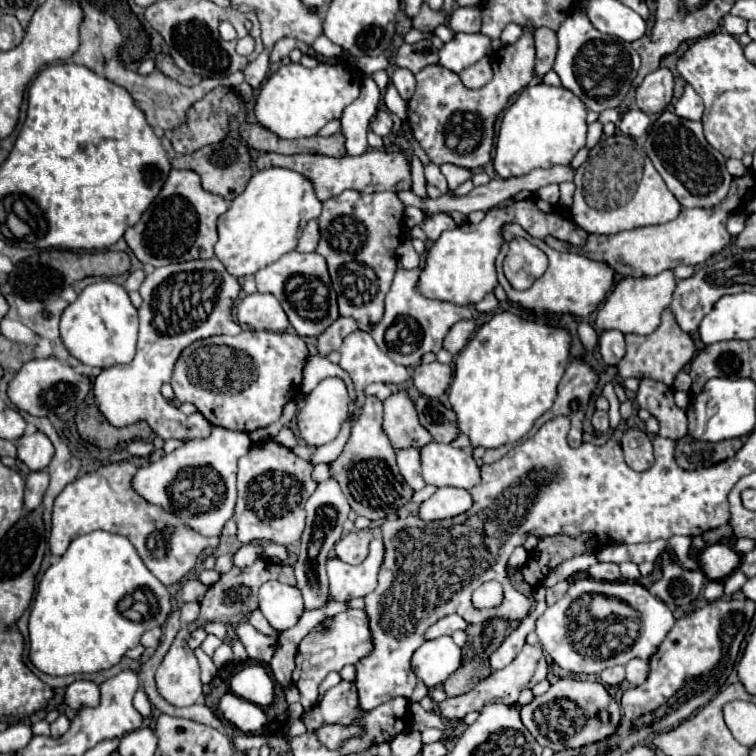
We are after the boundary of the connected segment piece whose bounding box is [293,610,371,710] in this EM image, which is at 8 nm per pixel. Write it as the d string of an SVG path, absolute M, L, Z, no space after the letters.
M347 610L347 612L341 612L337 616L331 618L331 630L319 630L319 626L323 624L317 624L301 642L299 642L299 652L295 656L295 672L293 672L293 684L299 688L301 692L301 704L305 710L313 708L315 702L317 702L317 686L321 684L321 680L329 674L329 672L339 672L343 666L347 664L357 664L359 658L367 656L371 652L371 632L369 632L369 624L367 624L367 614L363 610Z

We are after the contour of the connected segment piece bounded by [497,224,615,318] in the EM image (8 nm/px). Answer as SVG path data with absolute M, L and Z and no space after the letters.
M505 224L503 226L503 236L525 236L527 240L531 240L537 248L541 248L545 254L549 254L549 268L547 272L537 278L533 282L533 286L529 290L515 290L507 278L503 276L503 268L501 268L501 262L505 258L505 248L501 248L499 256L497 256L497 278L499 278L499 284L505 288L507 292L507 298L515 304L521 304L523 308L527 310L533 310L537 314L545 314L545 312L551 312L551 314L575 314L575 316L589 316L593 310L597 310L599 302L605 300L611 284L613 284L613 270L607 266L607 264L601 264L601 262L593 262L585 256L579 256L579 254L571 254L571 252L557 252L553 248L549 248L543 240L537 240L533 236L529 236L519 224Z

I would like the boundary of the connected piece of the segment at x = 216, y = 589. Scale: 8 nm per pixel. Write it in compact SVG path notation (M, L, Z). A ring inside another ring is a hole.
M259 560L249 568L231 568L229 572L221 574L219 582L215 582L213 586L209 586L207 594L201 600L201 616L199 616L199 624L205 622L225 622L225 624L237 624L241 622L247 614L251 614L251 610L257 608L257 590L263 582L267 580L279 580L285 582L289 586L295 586L295 572L293 572L293 564L289 562L269 562L269 560ZM245 588L249 590L249 594L245 594Z

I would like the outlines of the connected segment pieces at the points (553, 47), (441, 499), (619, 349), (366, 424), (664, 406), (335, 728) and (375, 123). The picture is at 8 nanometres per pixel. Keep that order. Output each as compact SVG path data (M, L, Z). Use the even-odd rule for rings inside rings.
M539 28L533 32L535 38L535 50L537 50L537 60L535 60L535 74L543 78L551 68L557 52L557 34L549 28Z
M437 488L437 492L425 500L419 508L419 518L423 520L443 520L463 514L471 508L471 494L463 488Z
M607 330L599 338L599 350L605 364L615 366L625 354L625 336L619 330Z
M369 396L359 412L359 418L353 424L351 436L339 454L337 460L329 464L331 468L331 478L335 478L351 506L351 510L357 516L365 516L371 522L377 522L397 508L401 508L405 502L411 500L413 490L407 486L403 476L399 474L397 462L395 462L395 452L391 448L389 438L385 436L383 428L383 406L381 400ZM385 470L385 472L383 472Z
M643 378L637 390L637 404L649 410L661 424L659 436L679 440L687 434L685 410L677 408L673 402L673 390L651 378Z
M353 720L347 726L339 726L339 724L331 724L331 726L321 726L317 732L317 738L329 748L329 750L337 750L339 746L343 746L343 742L347 742L353 736L361 736L363 734L363 724L361 720Z
M377 112L377 116L371 120L371 130L379 136L387 136L393 130L393 120L389 112Z

